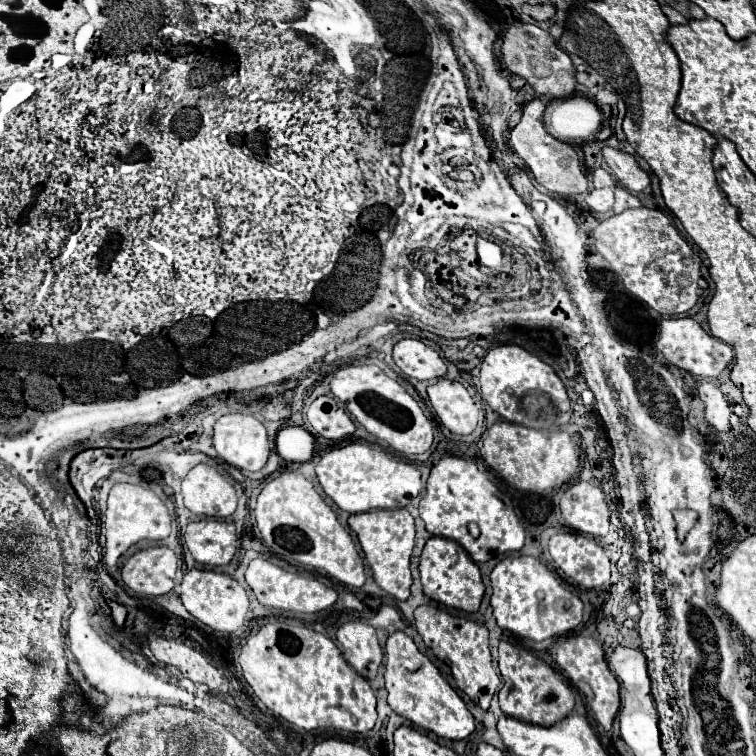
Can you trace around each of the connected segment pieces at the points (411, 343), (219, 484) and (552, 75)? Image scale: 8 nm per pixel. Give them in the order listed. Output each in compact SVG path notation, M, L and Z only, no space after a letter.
M404 338L396 342L394 362L406 376L416 380L432 380L446 374L446 364L440 354L414 338Z
M198 464L186 474L182 496L192 514L206 518L230 516L238 506L234 486L210 464Z
M516 22L510 26L502 42L502 60L512 74L522 76L540 96L550 94L552 98L566 98L574 94L576 78L574 78L572 60L562 48L556 46L556 42L548 32L544 32L534 24Z

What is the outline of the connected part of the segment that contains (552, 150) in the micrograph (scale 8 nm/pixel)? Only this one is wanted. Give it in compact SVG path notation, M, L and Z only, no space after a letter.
M540 98L526 104L522 120L510 132L510 146L526 162L526 166L532 170L536 182L542 184L546 190L550 190L554 194L560 194L560 196L572 196L572 194L586 192L588 190L588 180L582 174L578 154L574 152L574 148L570 144L566 144L562 140L556 140L554 136L550 136L544 130L544 124L542 124L544 108L546 106L540 102Z

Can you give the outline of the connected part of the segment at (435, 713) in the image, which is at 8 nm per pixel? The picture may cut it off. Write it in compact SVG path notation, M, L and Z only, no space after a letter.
M392 632L386 640L386 690L388 690L388 704L392 710L412 724L422 726L426 730L436 732L438 736L450 740L464 740L474 732L474 718L468 712L464 700L456 694L456 690L442 678L440 670L424 656L414 640L404 632Z

